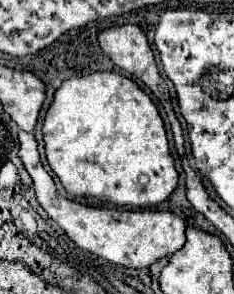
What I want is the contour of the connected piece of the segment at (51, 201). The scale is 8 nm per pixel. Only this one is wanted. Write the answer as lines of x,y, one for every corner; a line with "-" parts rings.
19,131
19,143
21,147
17,155
33,179
39,205
83,251
95,253
115,265
141,269
141,267
149,267
161,257
171,257
175,251
179,251
181,245
185,245
185,223
181,217
173,215
171,211
145,211
145,209
121,211
121,209
105,209
105,207
87,207
57,195
51,175
41,165
37,141
33,133

